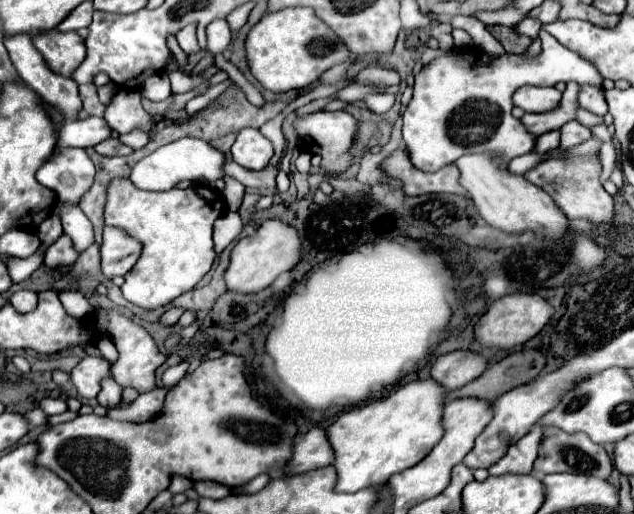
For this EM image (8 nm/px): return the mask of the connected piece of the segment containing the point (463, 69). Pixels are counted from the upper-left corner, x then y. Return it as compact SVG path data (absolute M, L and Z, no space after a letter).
M543 29L540 30L539 38L541 53L535 57L511 55L511 53L493 57L489 53L483 53L477 47L467 47L455 55L435 57L415 75L413 99L409 101L403 113L403 139L407 143L411 163L417 169L425 173L433 173L433 171L439 171L443 165L457 161L461 155L485 153L485 151L489 151L493 159L501 163L501 167L507 167L513 157L529 153L535 143L535 135L529 135L521 125L521 121L511 115L511 109L513 109L511 95L521 85L557 85L559 81L563 83L575 81L575 83L589 83L589 85L603 83L603 77L597 71L597 67L593 67L593 63L589 63L587 59L581 59L581 55L577 55L575 51L569 51L565 45L561 45Z

